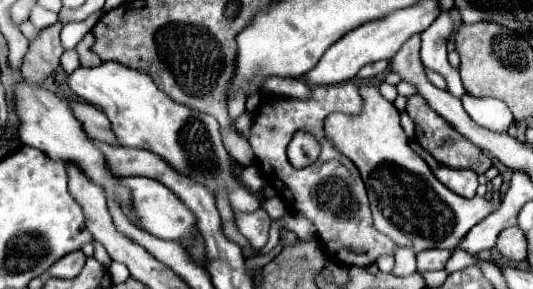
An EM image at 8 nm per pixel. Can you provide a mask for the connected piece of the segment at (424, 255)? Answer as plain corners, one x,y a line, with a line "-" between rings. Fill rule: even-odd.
424,249
416,255
418,257
418,271
444,269
450,255
452,255
452,251
448,251
448,249

